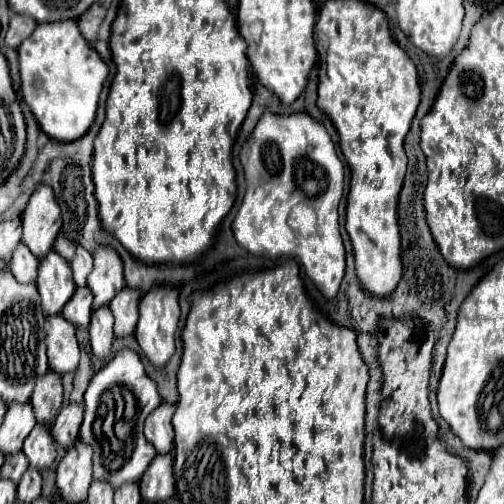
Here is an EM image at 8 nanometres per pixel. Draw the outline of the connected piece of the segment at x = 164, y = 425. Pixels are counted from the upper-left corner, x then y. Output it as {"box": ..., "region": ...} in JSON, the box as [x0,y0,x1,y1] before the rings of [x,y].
{"box":[144,403,176,453],"region":[[[160,403],[144,423],[146,439],[156,447],[158,453],[170,453],[174,449],[174,429],[172,429],[172,415],[176,405]]]}

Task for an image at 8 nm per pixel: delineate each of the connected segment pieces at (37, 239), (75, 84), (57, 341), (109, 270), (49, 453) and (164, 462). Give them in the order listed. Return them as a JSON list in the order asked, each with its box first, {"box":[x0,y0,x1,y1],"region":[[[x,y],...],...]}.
[{"box":[22,185,62,259],"region":[[[42,185],[28,201],[26,215],[22,213],[24,237],[22,243],[40,259],[52,251],[54,239],[62,229],[62,213],[56,203],[52,187]]]},{"box":[20,19,108,141],"region":[[[74,19],[62,23],[42,23],[20,45],[20,77],[22,97],[34,113],[40,129],[56,141],[74,141],[82,137],[96,119],[98,95],[108,67],[82,37]]]},{"box":[46,313,80,373],"region":[[[60,313],[46,319],[46,347],[48,365],[54,373],[68,373],[78,367],[80,345],[76,339],[76,327],[66,321]]]},{"box":[88,247,126,307],"region":[[[98,247],[94,255],[94,269],[88,275],[88,287],[94,293],[92,307],[104,307],[114,295],[126,287],[124,265],[120,255],[112,247]]]},{"box":[24,425,58,471],"region":[[[48,425],[34,427],[34,431],[24,441],[24,453],[30,461],[30,467],[34,467],[38,471],[44,471],[54,463],[58,453],[56,453],[56,443],[50,435]]]},{"box":[140,455,174,503],"region":[[[156,455],[154,463],[146,469],[146,475],[140,479],[140,495],[144,501],[160,503],[174,495],[174,471],[172,455]]]}]

